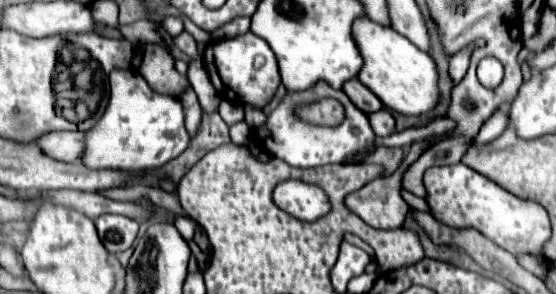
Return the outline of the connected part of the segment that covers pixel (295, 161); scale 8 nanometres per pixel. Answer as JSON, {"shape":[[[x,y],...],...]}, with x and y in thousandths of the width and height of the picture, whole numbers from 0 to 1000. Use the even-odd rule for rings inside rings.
{"shape":[[[572,279],[565,299],[547,313],[518,313],[504,347],[504,361],[482,395],[475,442],[457,449],[457,476],[471,510],[489,524],[493,537],[504,537],[532,571],[561,571],[579,558],[622,551],[637,517],[647,517],[669,490],[673,449],[665,435],[662,395],[651,374],[644,374],[637,354],[629,354],[629,333],[615,306],[601,306],[586,279]],[[579,333],[601,333],[619,361],[619,415],[608,422],[608,435],[579,435],[568,422],[554,422],[532,395],[536,361],[561,354]]]}

